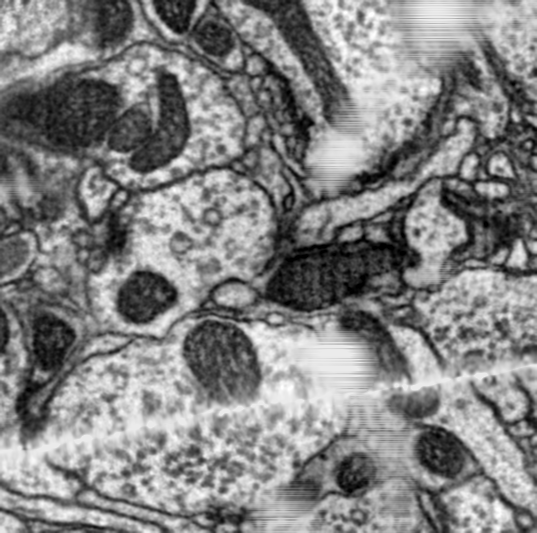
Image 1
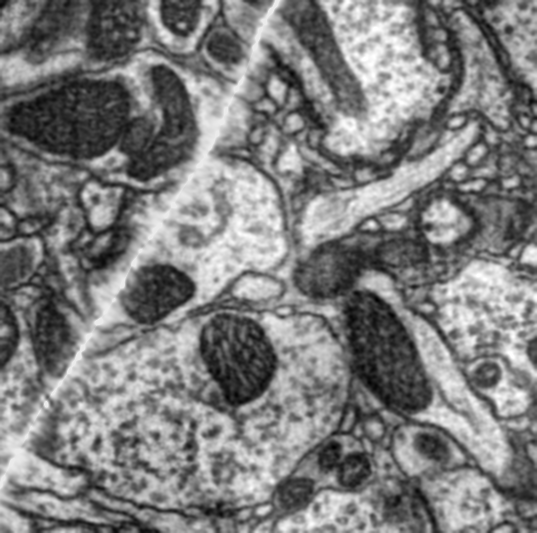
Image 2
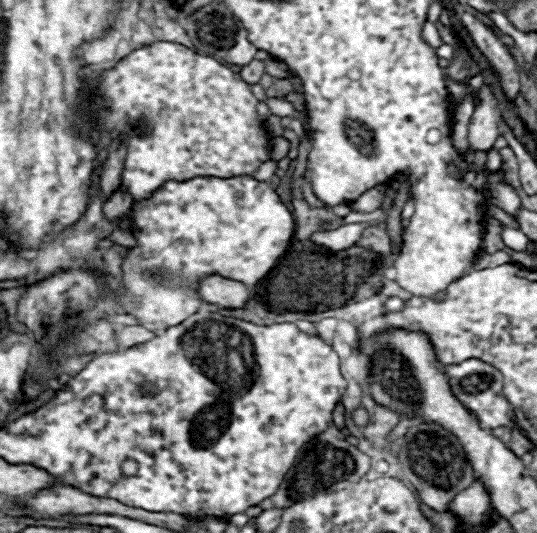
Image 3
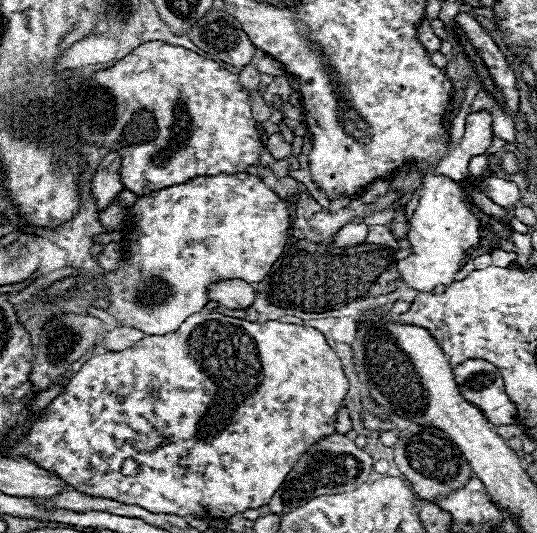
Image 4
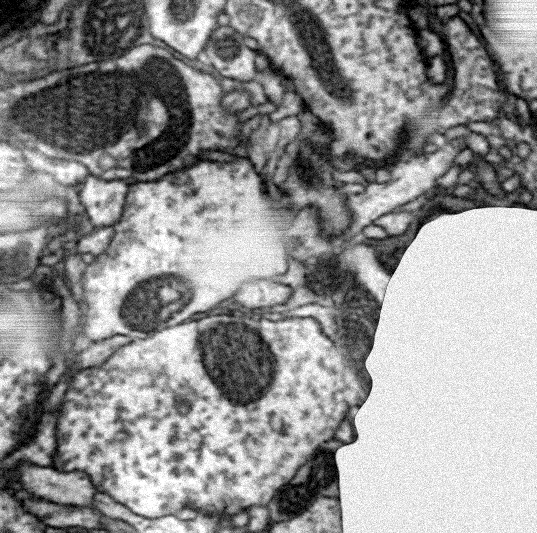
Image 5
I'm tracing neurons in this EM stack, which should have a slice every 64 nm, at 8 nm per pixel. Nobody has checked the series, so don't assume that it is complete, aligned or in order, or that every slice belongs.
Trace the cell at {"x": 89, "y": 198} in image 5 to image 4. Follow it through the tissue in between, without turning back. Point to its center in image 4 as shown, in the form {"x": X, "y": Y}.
{"x": 107, "y": 186}

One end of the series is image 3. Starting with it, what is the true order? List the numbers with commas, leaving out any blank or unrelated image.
3, 4, 1, 2, 5

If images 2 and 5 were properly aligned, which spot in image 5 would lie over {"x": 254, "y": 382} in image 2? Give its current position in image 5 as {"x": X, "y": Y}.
{"x": 251, "y": 388}

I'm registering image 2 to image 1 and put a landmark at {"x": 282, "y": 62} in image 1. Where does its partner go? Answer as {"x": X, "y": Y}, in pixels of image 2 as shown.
{"x": 294, "y": 55}

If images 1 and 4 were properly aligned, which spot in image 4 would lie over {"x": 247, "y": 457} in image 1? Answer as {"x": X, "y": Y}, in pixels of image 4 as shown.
{"x": 238, "y": 458}

